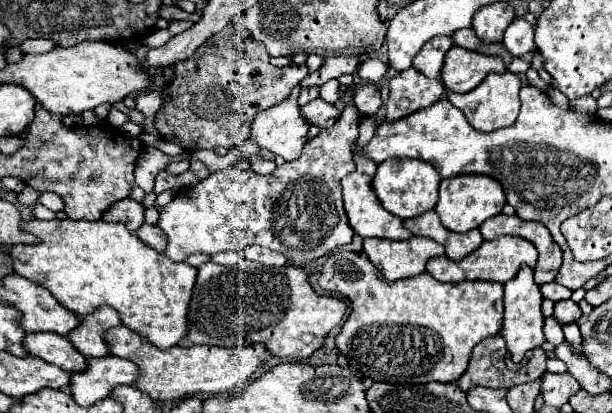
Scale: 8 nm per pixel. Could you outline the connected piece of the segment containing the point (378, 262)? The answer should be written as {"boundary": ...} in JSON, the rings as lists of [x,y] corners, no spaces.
{"boundary":[[[413,236],[401,242],[365,238],[363,250],[373,266],[383,274],[383,278],[391,282],[423,274],[427,260],[445,254],[439,242],[421,236]]]}

